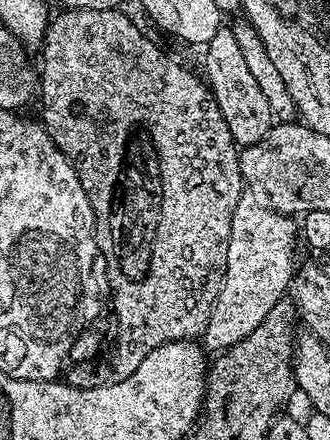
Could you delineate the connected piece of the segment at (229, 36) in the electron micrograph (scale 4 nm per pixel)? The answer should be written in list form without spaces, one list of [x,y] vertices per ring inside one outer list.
[[[221,26],[206,44],[204,52],[207,53],[203,56],[202,75],[207,87],[211,89],[211,97],[221,110],[221,118],[225,118],[225,126],[229,126],[229,134],[239,146],[259,142],[273,125],[273,117],[269,110],[269,101],[265,94],[261,94],[245,57],[237,47],[234,31],[230,27]]]

